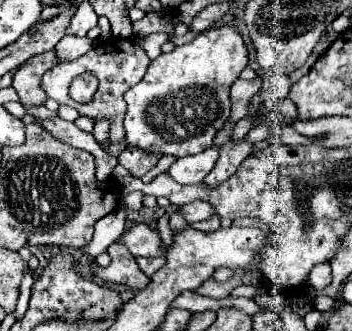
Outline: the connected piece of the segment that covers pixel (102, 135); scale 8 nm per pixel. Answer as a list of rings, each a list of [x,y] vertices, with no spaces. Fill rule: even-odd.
[[[104,117],[104,119],[98,119],[98,121],[96,121],[92,135],[96,137],[96,141],[98,141],[100,145],[104,145],[104,143],[108,141],[108,131],[110,131],[110,119]]]

